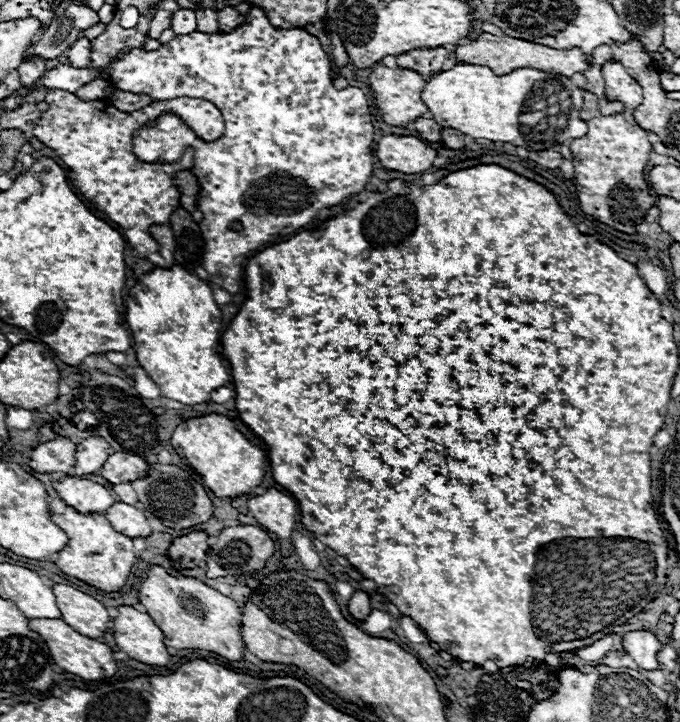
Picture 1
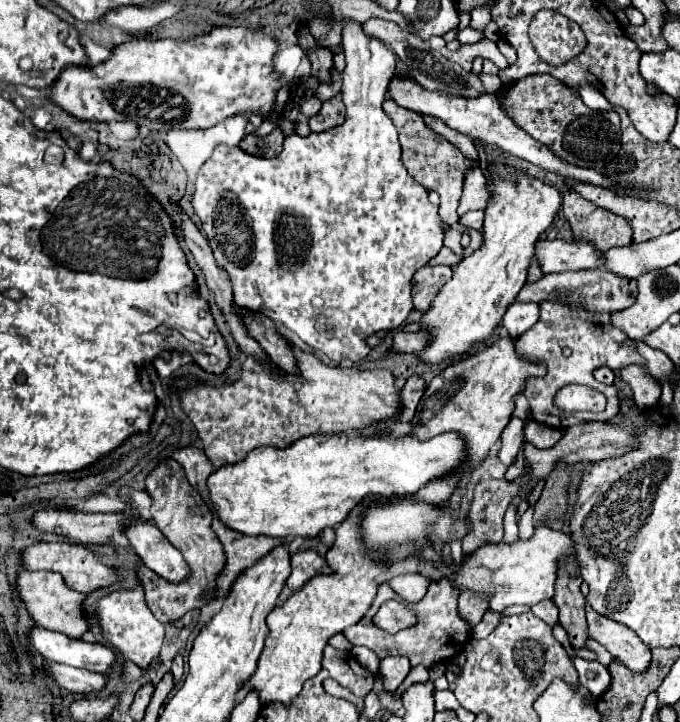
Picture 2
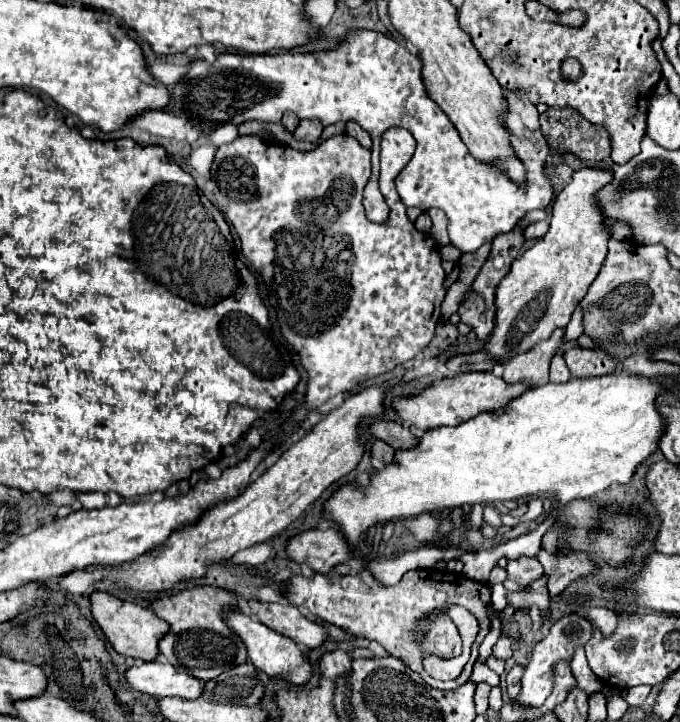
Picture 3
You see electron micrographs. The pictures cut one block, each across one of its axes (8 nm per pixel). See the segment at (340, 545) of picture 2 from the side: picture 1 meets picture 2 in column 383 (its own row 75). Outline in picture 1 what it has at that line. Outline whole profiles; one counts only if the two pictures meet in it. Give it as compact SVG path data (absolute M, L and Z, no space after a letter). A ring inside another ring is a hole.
M480 34L474 40L462 42L456 46L456 58L458 62L468 62L468 64L484 64L488 68L492 68L492 72L496 74L508 74L516 68L536 68L542 72L550 72L550 74L560 74L566 78L572 78L576 72L584 74L590 68L590 60L586 54L582 54L578 48L572 50L556 50L544 44L534 44L528 40L518 40L518 38L510 38L510 36L502 36L496 38L492 34Z

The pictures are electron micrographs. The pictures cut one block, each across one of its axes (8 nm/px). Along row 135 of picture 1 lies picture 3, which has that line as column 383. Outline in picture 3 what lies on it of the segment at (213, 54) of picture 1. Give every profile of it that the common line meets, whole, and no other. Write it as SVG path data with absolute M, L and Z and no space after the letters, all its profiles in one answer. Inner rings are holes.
M256 134L240 136L234 142L224 144L216 150L214 164L210 168L210 178L214 184L214 200L212 202L222 212L226 222L236 230L238 240L240 240L240 252L250 262L250 266L256 270L256 276L260 280L262 298L268 308L268 314L278 324L286 344L290 346L292 352L298 354L300 364L308 374L304 402L294 410L292 418L280 422L280 426L278 426L280 436L290 434L308 416L308 412L318 410L322 404L326 404L336 394L348 392L348 390L356 388L358 384L364 384L366 380L376 378L378 374L386 374L386 372L394 370L398 364L412 360L430 342L434 328L440 322L440 304L446 294L446 288L444 288L446 274L440 266L442 260L438 256L436 242L428 234L416 230L416 226L406 216L406 206L404 206L404 212L390 212L390 216L384 224L370 222L364 216L364 208L362 208L362 190L368 182L368 174L370 174L370 150L360 146L360 142L348 134L336 134L336 136L324 140L318 148L314 148L310 152L298 152L286 144L280 144L280 142L264 142Z

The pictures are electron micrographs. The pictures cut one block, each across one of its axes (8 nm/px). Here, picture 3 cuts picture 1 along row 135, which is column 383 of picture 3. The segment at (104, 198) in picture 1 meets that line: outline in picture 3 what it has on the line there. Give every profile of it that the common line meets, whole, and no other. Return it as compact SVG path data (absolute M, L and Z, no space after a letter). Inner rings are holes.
M348 30L346 38L330 50L318 52L300 52L300 54L218 54L214 64L206 60L194 60L188 66L188 74L174 86L168 88L170 104L162 110L180 118L186 118L192 126L202 132L216 130L224 124L242 124L248 120L258 122L280 122L284 112L294 112L298 118L308 120L322 120L324 126L334 122L356 120L364 130L372 136L371 147L371 176L364 188L364 208L366 218L370 222L386 222L388 220L388 204L378 188L378 156L380 156L380 136L392 126L402 126L412 132L416 138L416 152L410 162L400 172L395 180L396 190L406 206L418 206L422 210L440 208L446 212L448 218L448 234L450 244L462 252L478 250L486 240L502 232L510 232L516 226L516 220L522 218L530 210L546 210L554 198L554 188L550 186L548 178L544 176L544 162L538 156L538 150L530 142L520 142L512 136L512 146L518 158L526 166L526 184L518 186L508 180L508 176L488 164L480 164L474 160L460 142L460 136L448 116L440 110L440 106L426 94L422 78L420 78L420 60L418 56L410 54L402 44L388 38L382 32L374 30Z

